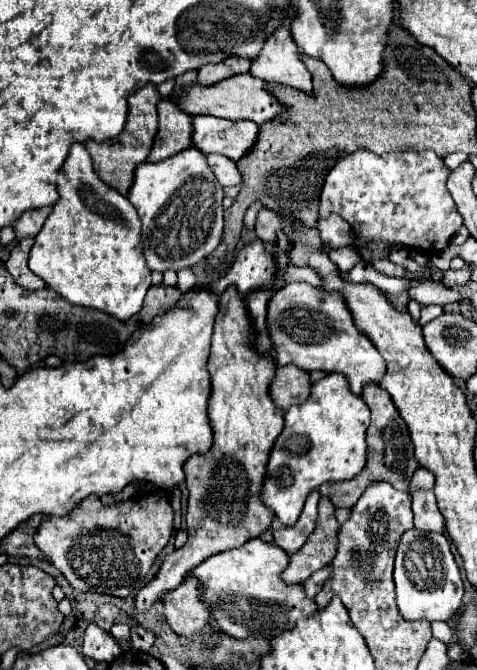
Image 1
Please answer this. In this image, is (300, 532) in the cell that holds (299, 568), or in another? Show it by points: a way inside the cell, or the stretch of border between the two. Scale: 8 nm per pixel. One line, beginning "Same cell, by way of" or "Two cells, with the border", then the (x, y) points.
Two cells, with the border (289, 554), (299, 551), (312, 534), (312, 531), (314, 531), (318, 514), (317, 508), (321, 496)

